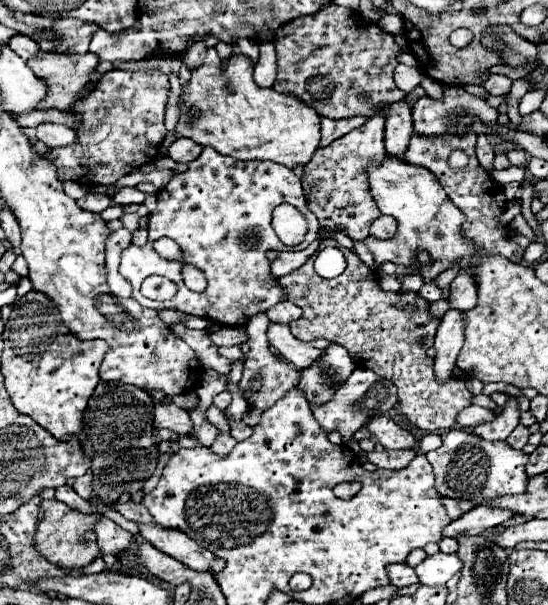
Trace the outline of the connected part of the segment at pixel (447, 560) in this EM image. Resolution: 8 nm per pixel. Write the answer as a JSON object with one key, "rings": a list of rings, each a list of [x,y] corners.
{"rings":[[[437,552],[433,556],[427,556],[419,566],[415,566],[415,572],[419,576],[419,582],[425,586],[445,586],[447,580],[461,568],[463,562],[457,554]]]}

